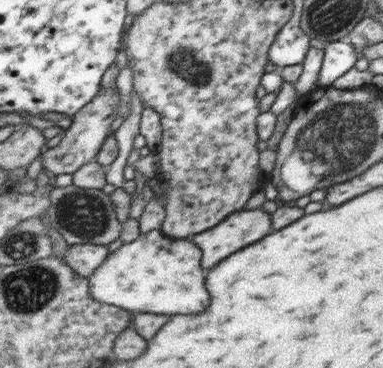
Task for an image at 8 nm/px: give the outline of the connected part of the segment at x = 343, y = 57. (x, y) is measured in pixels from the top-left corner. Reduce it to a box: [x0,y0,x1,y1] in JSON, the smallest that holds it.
[317,41,356,87]

